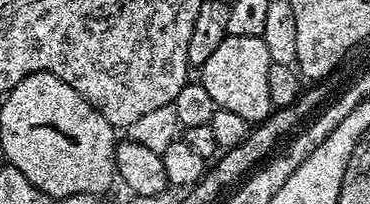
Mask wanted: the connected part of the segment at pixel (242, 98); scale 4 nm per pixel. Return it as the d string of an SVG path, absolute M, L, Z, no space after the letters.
M227 36L221 46L203 63L201 82L213 98L216 108L224 108L245 118L253 126L271 115L273 109L269 98L269 49L262 36L241 38Z

